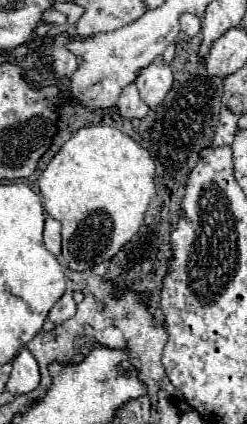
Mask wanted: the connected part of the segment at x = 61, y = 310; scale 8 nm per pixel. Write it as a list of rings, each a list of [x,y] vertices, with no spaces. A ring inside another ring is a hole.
[[[65,292],[63,298],[51,308],[49,312],[49,320],[55,324],[61,324],[65,320],[69,320],[75,314],[75,300],[71,296],[71,292]]]

